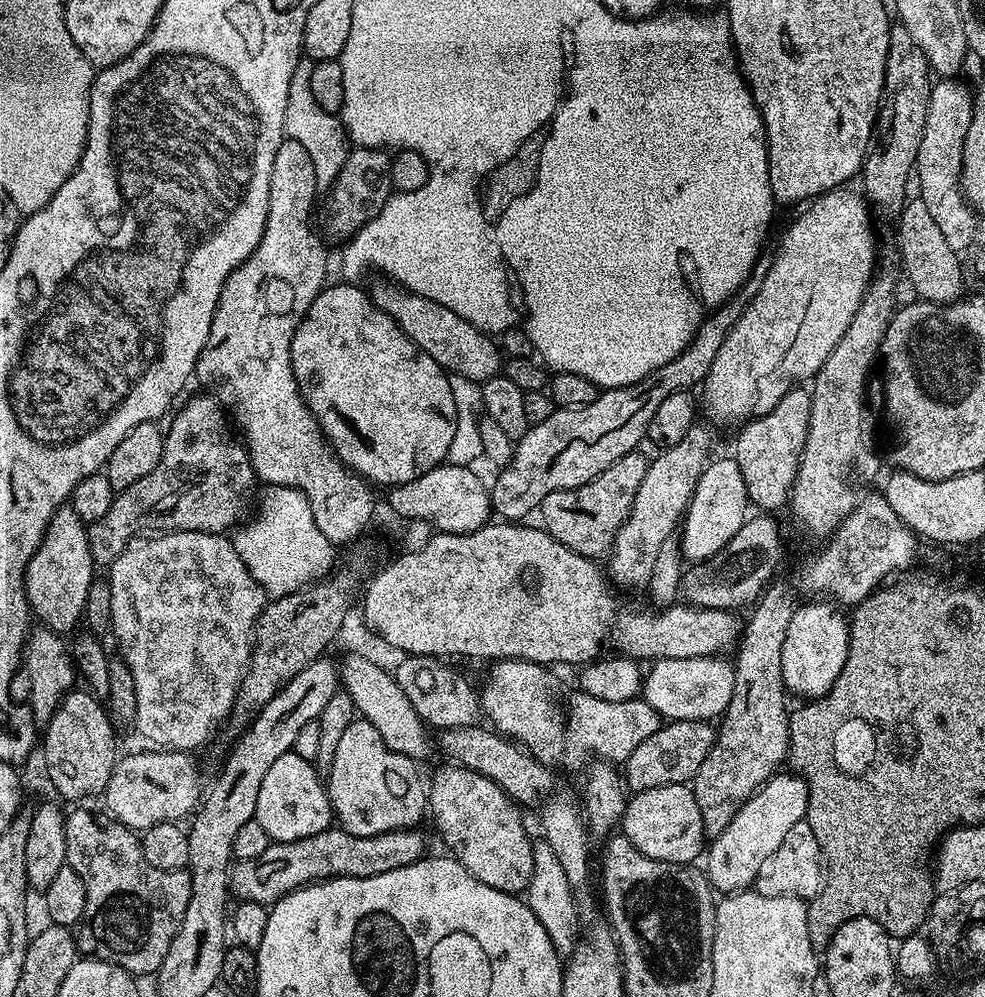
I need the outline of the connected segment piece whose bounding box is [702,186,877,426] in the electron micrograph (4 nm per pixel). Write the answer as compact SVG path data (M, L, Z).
M841 186L815 197L805 207L809 208L785 230L780 249L776 257L771 257L768 273L762 280L758 294L754 294L738 322L734 322L730 334L726 334L726 342L722 342L710 365L710 374L706 374L704 379L702 412L709 416L707 419L713 425L743 426L757 416L774 410L774 406L782 402L788 391L819 374L834 346L838 346L842 334L846 334L846 326L850 326L877 271L876 236L872 233L872 220L868 217L869 201L859 191L848 190Z

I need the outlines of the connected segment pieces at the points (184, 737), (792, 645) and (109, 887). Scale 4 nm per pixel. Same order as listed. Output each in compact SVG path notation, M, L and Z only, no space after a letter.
M168 530L163 534L141 534L128 541L128 544L122 550L122 554L118 554L118 558L110 565L110 571L107 573L106 579L110 584L110 593L113 594L113 614L111 635L116 635L116 640L120 643L119 655L128 664L130 673L134 676L137 690L137 712L134 728L141 732L148 740L153 740L153 745L159 746L164 750L196 750L199 744L204 744L208 740L208 736L212 736L216 732L216 727L223 722L229 715L233 715L236 706L236 696L240 693L240 683L244 681L244 673L248 670L248 661L252 658L252 646L254 643L254 633L256 631L256 621L260 619L260 612L266 603L266 593L260 587L258 581L250 574L250 570L246 566L246 562L242 562L242 558L238 558L238 550L232 544L231 539L227 535L217 534L215 532L181 532L179 530Z
M804 602L795 609L790 618L790 626L786 626L786 642L782 642L782 678L784 687L789 693L804 696L805 701L817 699L827 694L834 686L838 674L842 674L842 666L846 666L848 657L848 626L846 619L835 603L820 604L824 602Z
M84 806L73 808L76 809L64 817L67 867L73 868L86 886L86 910L78 925L79 951L85 957L117 964L122 970L132 973L133 977L151 977L159 972L170 950L170 942L174 942L174 934L178 934L182 926L192 893L192 877L184 870L167 872L150 866L144 857L140 836L133 829L115 822L103 824Z

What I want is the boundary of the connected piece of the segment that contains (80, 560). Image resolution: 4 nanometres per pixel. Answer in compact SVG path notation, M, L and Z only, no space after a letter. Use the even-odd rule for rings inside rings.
M71 506L59 508L52 515L50 526L24 571L24 589L31 615L35 619L37 616L39 623L49 632L75 633L76 623L80 624L85 619L87 595L97 572L97 565L93 564L90 554L88 529L84 520L78 518Z

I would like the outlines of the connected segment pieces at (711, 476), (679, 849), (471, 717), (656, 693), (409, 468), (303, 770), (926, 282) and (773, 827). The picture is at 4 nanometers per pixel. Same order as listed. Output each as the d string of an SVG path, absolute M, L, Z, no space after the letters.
M735 458L713 459L704 468L702 478L698 478L698 486L690 498L688 511L684 513L680 550L684 553L685 561L711 560L728 545L734 534L738 534L749 515L748 491L746 482L742 482L742 470L738 470L738 462Z
M667 784L635 793L624 805L622 834L642 854L662 862L692 864L706 848L702 810L698 810L688 784Z
M409 656L397 668L394 675L398 686L402 686L402 694L410 698L410 706L420 715L425 725L436 730L453 728L454 726L479 725L482 720L482 705L477 689L460 672L451 668L451 663L438 656Z
M699 656L698 658L674 658L673 660L656 660L651 665L652 669L647 669L642 685L642 698L665 721L673 720L707 720L715 721L723 717L724 711L730 706L730 698L734 694L734 674L735 667L728 664L724 658L714 656Z
M352 282L341 283L329 283L324 287L318 294L318 298L314 298L314 302L310 306L310 310L305 314L303 322L296 327L296 333L290 346L294 378L298 382L300 393L304 396L304 401L308 403L308 408L314 414L314 418L320 424L320 429L324 432L325 441L332 445L332 450L336 453L336 457L345 466L376 486L379 486L379 484L395 486L405 484L406 482L414 482L419 476L425 476L431 468L437 468L440 464L445 463L448 458L448 451L450 450L450 442L454 442L456 407L454 406L454 394L450 390L450 382L448 381L449 373L440 368L438 362L434 362L434 358L430 358L430 354L423 352L396 325L394 318L390 318L390 314L386 314L375 304L371 295L365 289L363 292L362 289L356 288L360 286Z
M294 751L282 754L282 758L274 758L258 790L258 806L254 818L258 826L266 830L269 841L277 844L298 842L333 827L334 813L328 800L328 789L315 763L306 758L298 758Z
M919 198L905 199L904 206L898 213L898 219L900 221L896 224L896 248L904 259L904 272L908 275L913 290L917 292L915 295L919 299L929 300L935 304L952 304L955 300L961 299L965 295L964 272L960 269L961 257L952 249L950 242L946 242L946 237L942 235L941 228L935 224L926 202L922 202Z
M788 770L777 771L775 775L758 789L734 814L730 826L722 830L707 845L706 875L709 884L720 894L731 894L751 889L756 882L762 862L782 846L782 838L794 827L794 822L805 819L808 815L808 783Z

